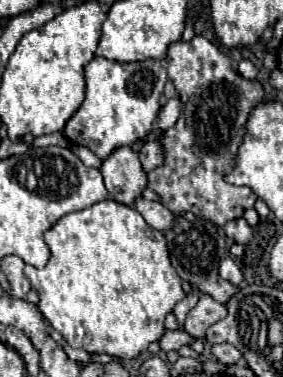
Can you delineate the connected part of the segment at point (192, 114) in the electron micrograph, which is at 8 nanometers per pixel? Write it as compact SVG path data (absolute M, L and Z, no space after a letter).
M193 36L189 42L173 42L167 50L167 64L169 78L179 90L183 112L177 124L161 138L165 160L147 174L147 186L159 196L159 202L177 216L193 212L199 218L223 226L229 220L241 218L243 210L251 208L257 200L249 188L227 184L223 174L231 170L251 106L263 102L263 86L259 80L239 76L233 70L231 58L205 36Z

